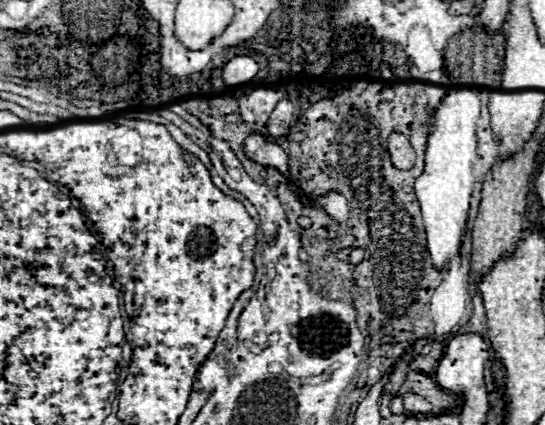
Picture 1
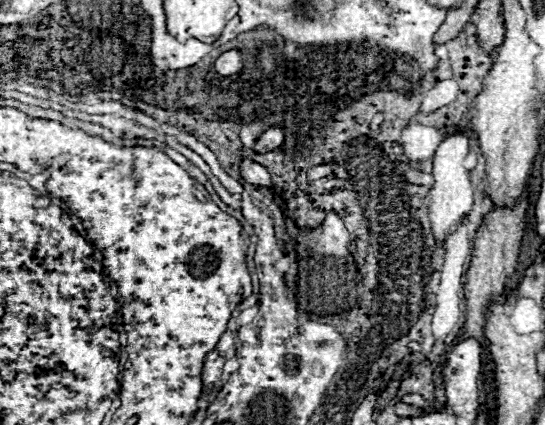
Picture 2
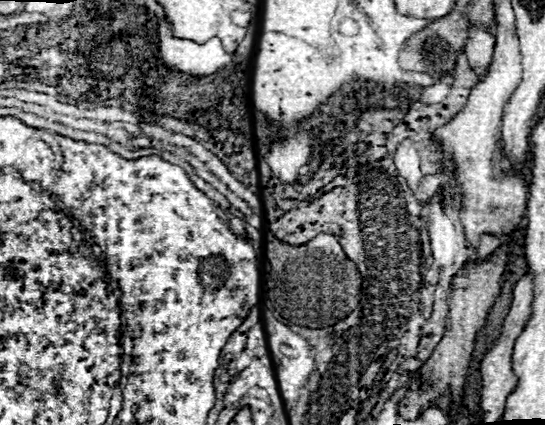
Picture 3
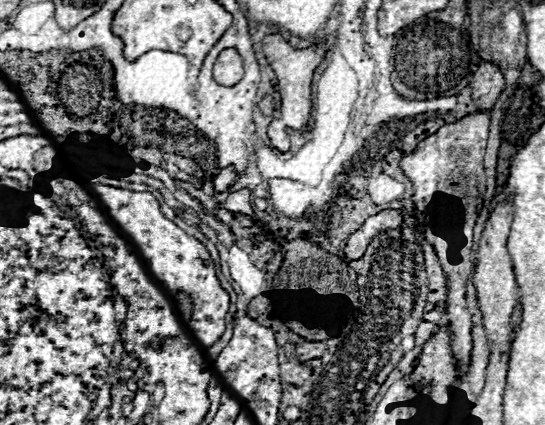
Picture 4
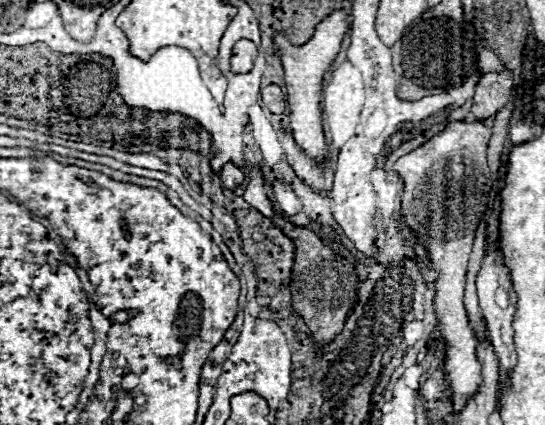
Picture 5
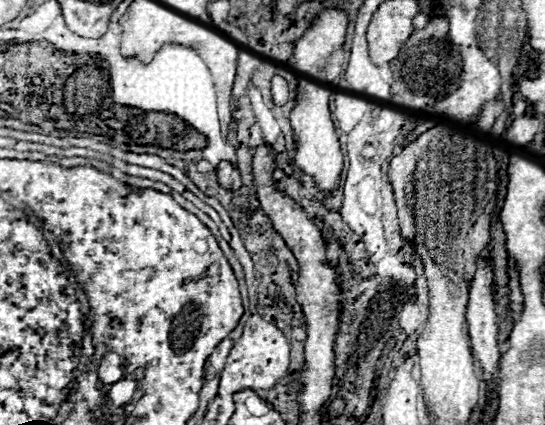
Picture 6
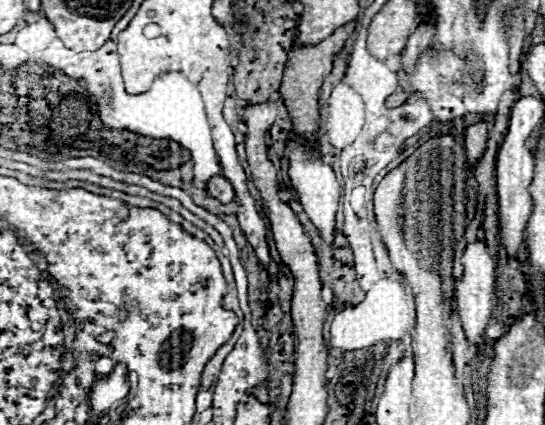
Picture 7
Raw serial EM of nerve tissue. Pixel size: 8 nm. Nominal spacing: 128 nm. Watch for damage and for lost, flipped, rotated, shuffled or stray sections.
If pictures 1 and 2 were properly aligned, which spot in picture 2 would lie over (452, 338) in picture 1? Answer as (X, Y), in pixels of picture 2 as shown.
(452, 344)

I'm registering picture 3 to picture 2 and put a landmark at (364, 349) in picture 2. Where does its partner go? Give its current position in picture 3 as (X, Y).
(353, 350)

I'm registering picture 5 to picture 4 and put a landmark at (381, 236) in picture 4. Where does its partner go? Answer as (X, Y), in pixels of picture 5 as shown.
(389, 229)

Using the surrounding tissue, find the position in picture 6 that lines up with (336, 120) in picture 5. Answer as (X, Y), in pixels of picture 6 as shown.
(343, 105)

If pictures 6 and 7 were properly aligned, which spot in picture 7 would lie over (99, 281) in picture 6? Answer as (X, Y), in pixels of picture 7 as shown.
(96, 287)

